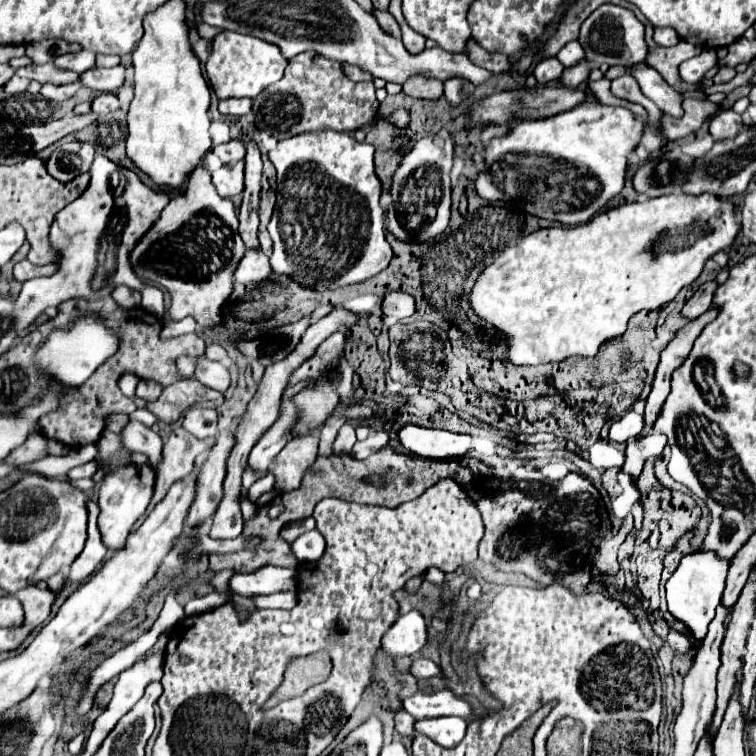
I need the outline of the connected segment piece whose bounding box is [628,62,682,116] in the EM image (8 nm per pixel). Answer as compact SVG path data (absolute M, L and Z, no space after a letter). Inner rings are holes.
M642 62L642 64L630 66L628 74L636 78L644 96L648 96L662 112L672 114L672 116L682 116L682 106L680 106L682 96L680 96L680 92L672 90L666 84L666 80L654 68L650 68L648 64Z

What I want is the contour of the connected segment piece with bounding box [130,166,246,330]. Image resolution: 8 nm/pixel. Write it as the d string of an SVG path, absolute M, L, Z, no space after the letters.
M204 166L196 168L184 194L174 194L150 232L138 240L130 254L138 278L160 284L170 292L172 320L192 316L202 330L216 328L220 310L232 292L232 274L246 246L238 234L238 218L232 200L218 196Z

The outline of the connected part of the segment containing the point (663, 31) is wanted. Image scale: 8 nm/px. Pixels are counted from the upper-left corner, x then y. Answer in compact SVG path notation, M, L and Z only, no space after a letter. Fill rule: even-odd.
M654 28L654 42L662 48L668 48L668 46L676 46L680 42L678 34L672 30L672 28Z

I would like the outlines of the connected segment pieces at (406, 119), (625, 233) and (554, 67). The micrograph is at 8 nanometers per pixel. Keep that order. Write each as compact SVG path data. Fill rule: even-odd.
M398 108L398 110L394 110L392 114L388 114L386 116L386 122L388 124L392 124L394 128L408 128L408 124L410 124L410 114L404 110L404 108Z
M668 194L668 196L660 196L660 198L652 198L652 200L644 200L644 202L634 202L634 204L622 204L622 206L614 206L608 208L604 212L598 212L594 218L590 218L586 224L578 224L578 226L552 226L552 228L540 228L528 236L524 236L516 246L508 246L500 252L500 256L486 266L476 284L472 286L470 294L468 294L468 304L470 308L478 314L480 324L482 326L490 326L490 330L504 338L506 342L506 360L512 362L514 366L536 366L536 364L546 364L546 362L556 362L556 360L564 360L570 356L582 356L582 358L594 358L600 344L622 336L626 330L628 320L640 312L640 310L656 310L662 304L674 300L674 296L688 284L692 284L700 272L704 262L716 254L718 250L724 250L728 246L732 246L736 234L740 232L740 224L738 224L738 212L736 206L728 200L716 198L712 194L700 194L700 196L686 196L686 194Z
M546 58L546 60L542 60L542 62L536 64L534 76L536 76L538 84L548 84L552 80L558 80L560 74L562 74L562 70L564 70L564 66L556 58Z

